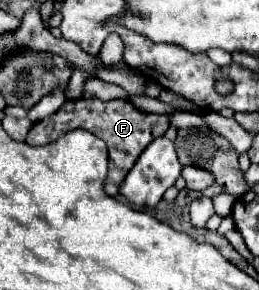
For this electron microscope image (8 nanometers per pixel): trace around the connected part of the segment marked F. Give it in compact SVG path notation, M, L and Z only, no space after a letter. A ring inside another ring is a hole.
M76 99L76 101L66 101L54 115L48 119L36 121L26 137L28 145L46 145L64 135L66 131L72 129L86 129L106 141L108 145L108 159L110 159L110 169L108 169L108 179L104 183L104 189L108 191L110 197L120 195L120 185L128 171L134 167L138 155L146 149L146 145L158 137L164 135L168 129L168 117L160 113L146 113L136 109L130 101L116 99L116 101L102 101L102 99Z

